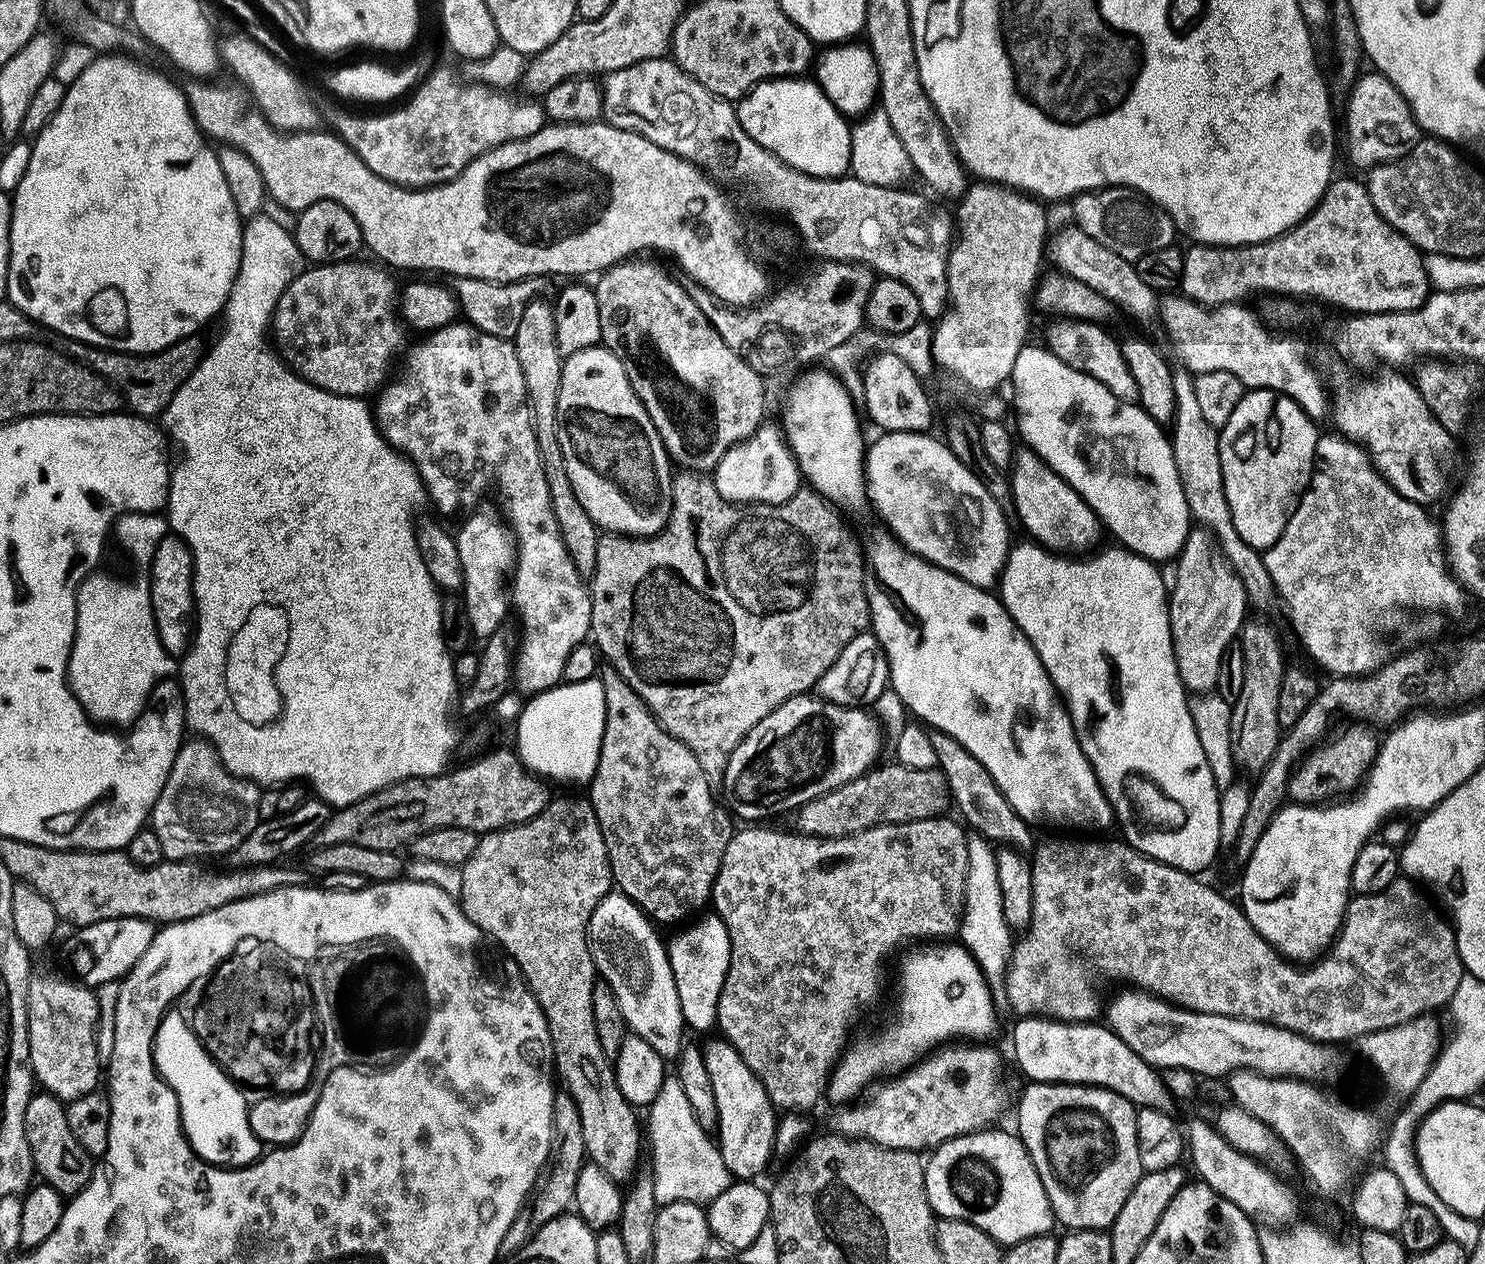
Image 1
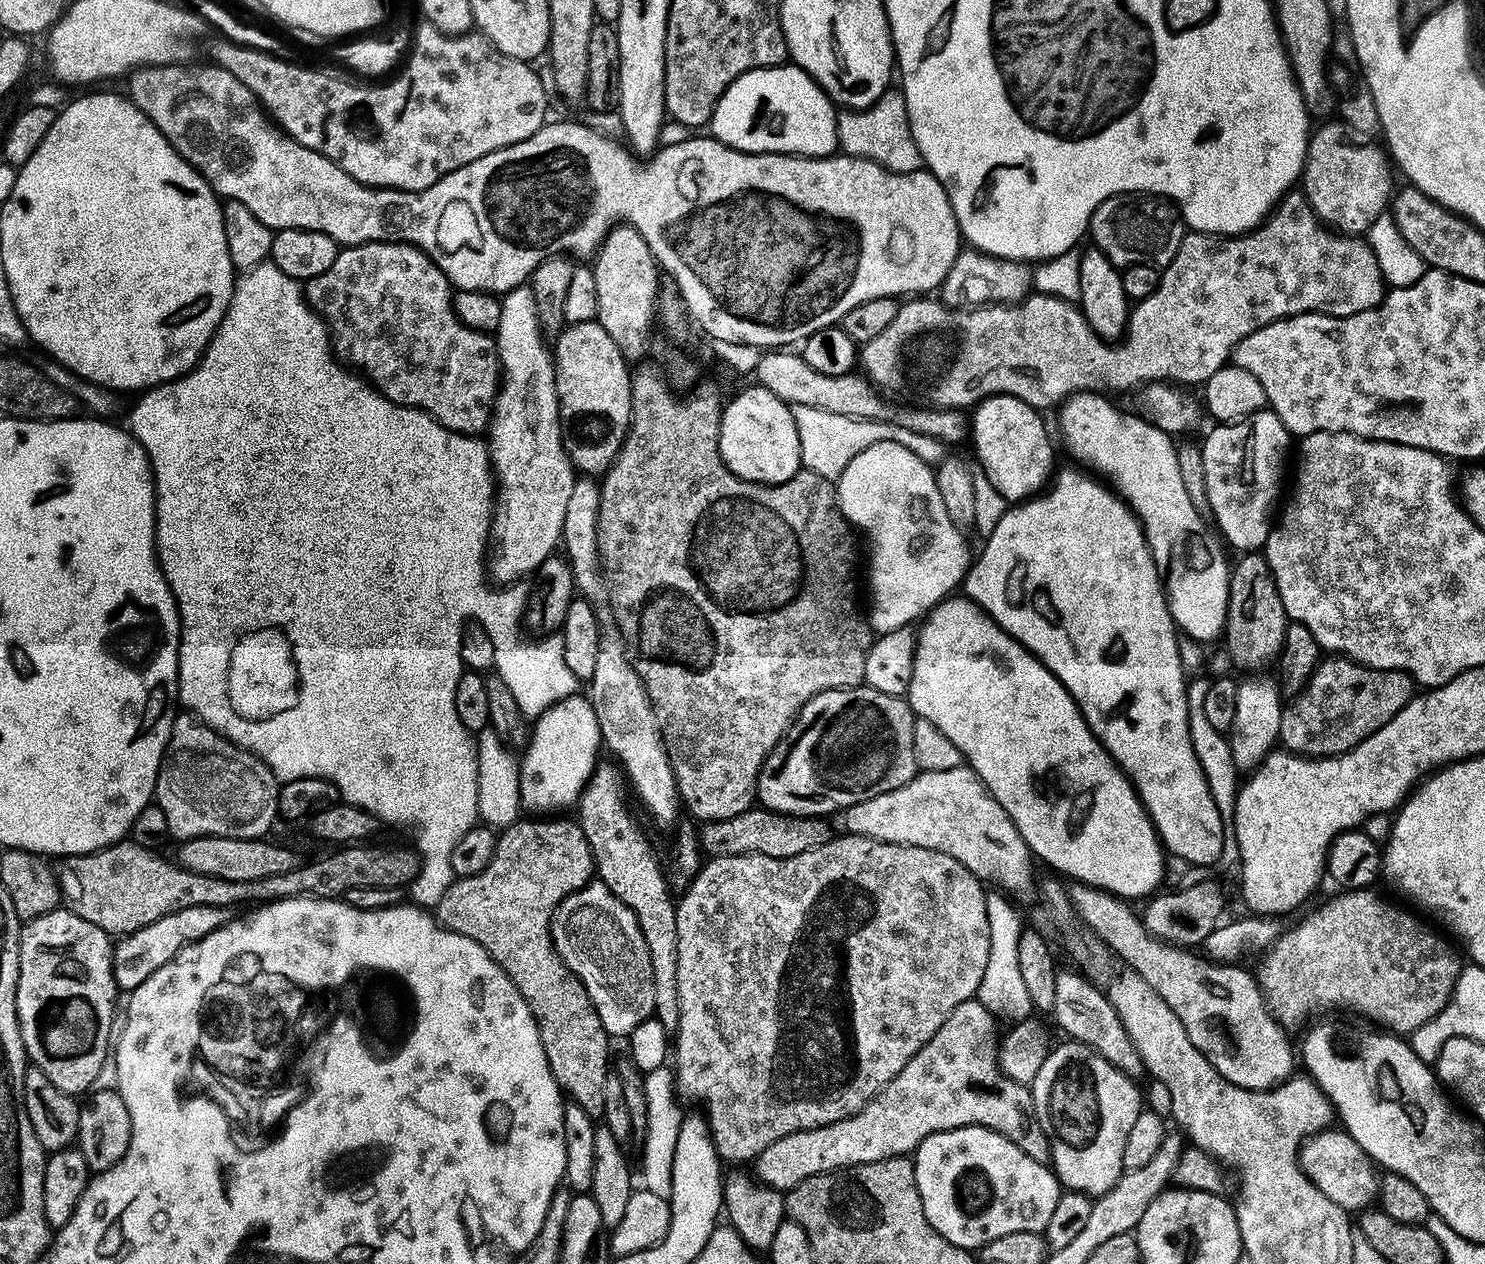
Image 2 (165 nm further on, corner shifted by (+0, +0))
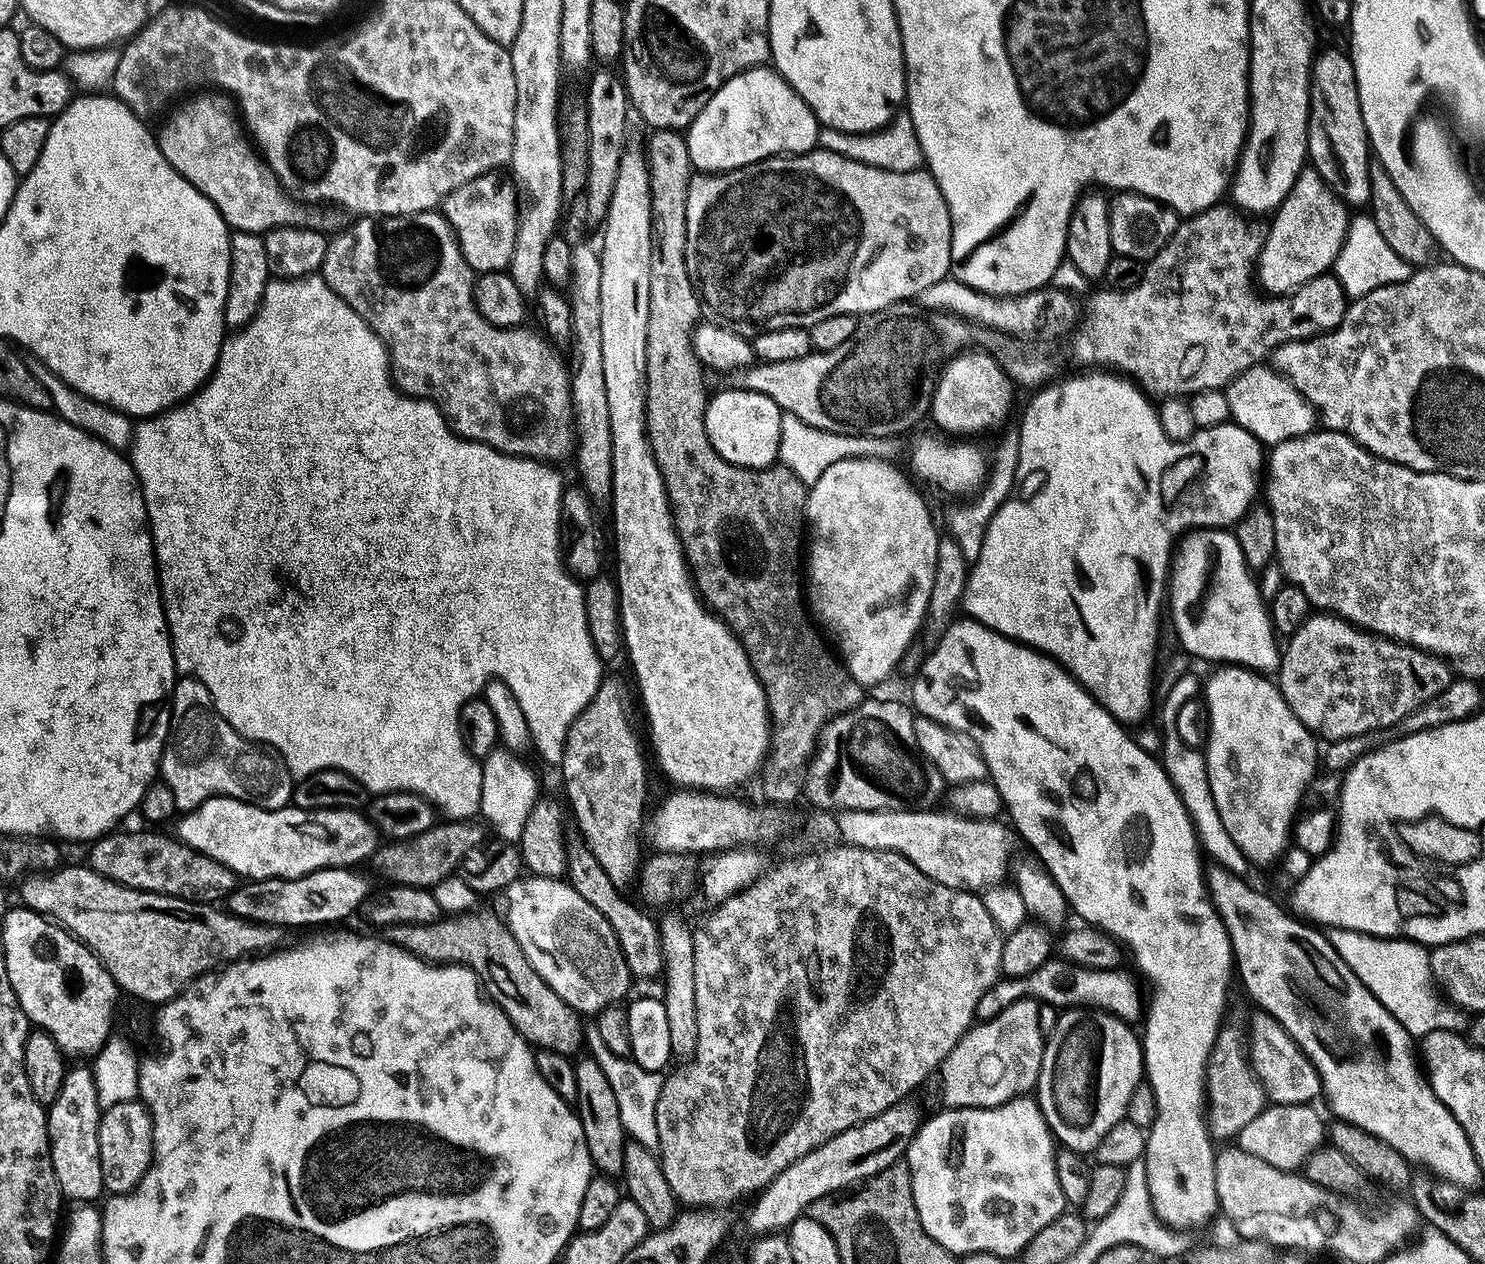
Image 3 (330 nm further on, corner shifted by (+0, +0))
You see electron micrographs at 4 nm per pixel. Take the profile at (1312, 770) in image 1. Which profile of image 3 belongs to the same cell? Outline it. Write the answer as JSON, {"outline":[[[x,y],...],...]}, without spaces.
{"outline":[[[1313,614],[1309,616],[1298,626],[1298,630],[1293,636],[1287,637],[1285,644],[1288,645],[1283,645],[1278,669],[1280,693],[1282,698],[1286,698],[1290,710],[1294,710],[1298,722],[1302,722],[1302,726],[1309,728],[1313,736],[1324,742],[1354,738],[1358,734],[1366,734],[1370,730],[1378,730],[1391,724],[1397,724],[1402,718],[1406,718],[1406,714],[1410,714],[1415,708],[1422,706],[1424,701],[1434,698],[1434,694],[1446,690],[1446,686],[1454,679],[1453,669],[1443,656],[1433,656],[1431,652],[1426,652],[1423,648],[1415,648],[1413,644],[1401,644],[1398,640],[1390,640],[1386,636],[1377,636],[1374,632],[1365,632],[1363,628],[1357,628],[1349,620],[1331,614]]]}

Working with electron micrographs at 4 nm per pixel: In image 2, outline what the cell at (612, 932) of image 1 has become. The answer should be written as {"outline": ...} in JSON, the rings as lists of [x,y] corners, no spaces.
{"outline":[[[599,880],[589,881],[586,887],[572,892],[556,905],[549,932],[557,954],[562,958],[563,964],[582,982],[609,1037],[629,1037],[638,1025],[655,1015],[653,966],[641,927],[638,926],[634,912],[604,883]]]}

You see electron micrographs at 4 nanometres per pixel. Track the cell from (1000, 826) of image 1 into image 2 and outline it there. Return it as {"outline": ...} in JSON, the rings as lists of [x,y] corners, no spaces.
{"outline":[[[1073,881],[1067,885],[1067,890],[1077,919],[1081,919],[1085,923],[1084,926],[1099,937],[1114,956],[1117,955],[1125,963],[1125,967],[1139,974],[1142,980],[1174,1010],[1191,1044],[1227,1081],[1244,1089],[1262,1090],[1274,1088],[1293,1075],[1294,1052],[1288,1038],[1289,1033],[1273,1017],[1255,975],[1249,969],[1244,970],[1244,966],[1240,964],[1222,964],[1202,956],[1200,958],[1190,953],[1193,951],[1189,949],[1157,940],[1145,930],[1141,917],[1137,913],[1134,914],[1125,899],[1103,888]]]}

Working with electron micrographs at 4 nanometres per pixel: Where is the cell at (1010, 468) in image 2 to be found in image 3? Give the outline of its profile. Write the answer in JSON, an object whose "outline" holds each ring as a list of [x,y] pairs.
{"outline":[[[961,350],[940,369],[936,389],[932,395],[930,420],[937,424],[944,434],[972,434],[979,428],[988,428],[991,424],[1009,423],[1008,415],[1012,412],[1013,381],[1001,368],[996,357],[987,350],[972,352]]]}

